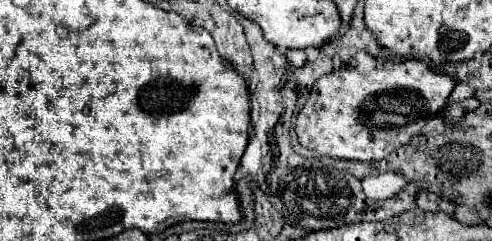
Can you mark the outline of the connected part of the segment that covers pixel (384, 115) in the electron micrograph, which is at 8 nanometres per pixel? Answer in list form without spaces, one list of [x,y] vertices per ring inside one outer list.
[[[359,51],[345,65],[315,81],[305,107],[297,115],[297,139],[305,149],[319,155],[381,161],[419,133],[425,121],[445,107],[453,87],[453,77],[435,73],[421,61],[393,63]]]

